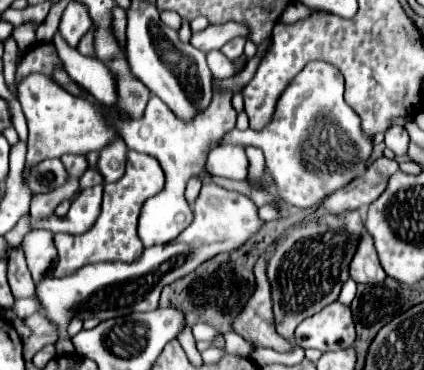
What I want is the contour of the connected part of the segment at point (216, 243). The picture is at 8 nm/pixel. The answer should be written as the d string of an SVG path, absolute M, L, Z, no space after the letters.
M208 183L202 187L192 211L192 225L188 225L172 243L144 249L140 259L136 259L134 263L92 263L66 277L46 275L40 283L36 283L34 297L40 303L40 311L44 313L44 317L58 329L58 339L70 339L68 325L74 317L82 321L98 317L100 321L104 321L120 315L130 315L134 311L158 309L158 299L164 285L170 285L176 279L192 273L206 259L240 247L240 243L248 241L262 223L258 219L256 205L248 197Z

